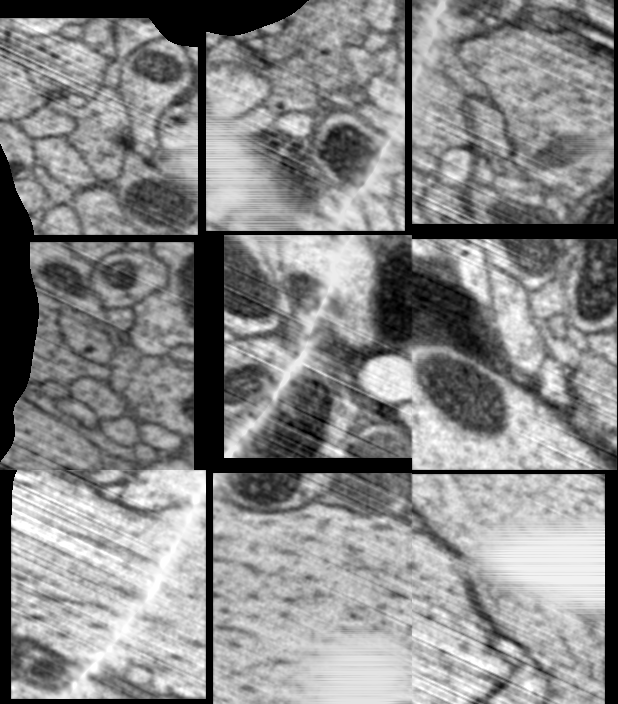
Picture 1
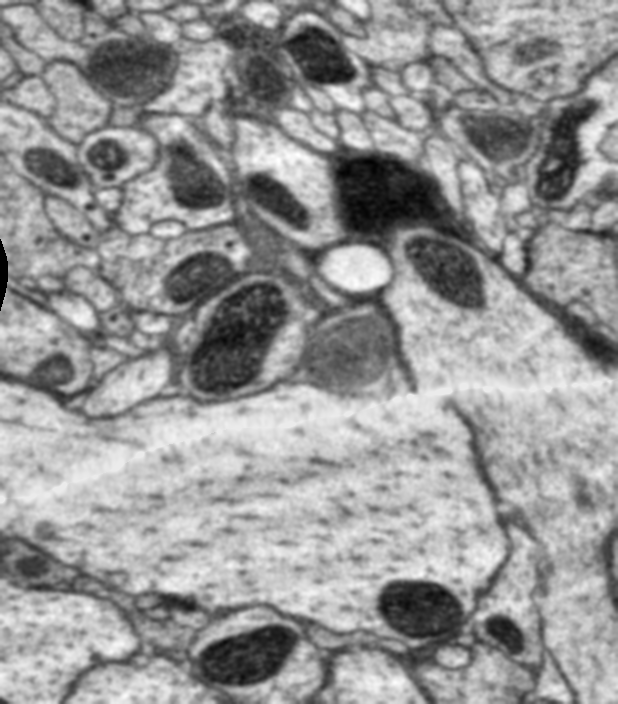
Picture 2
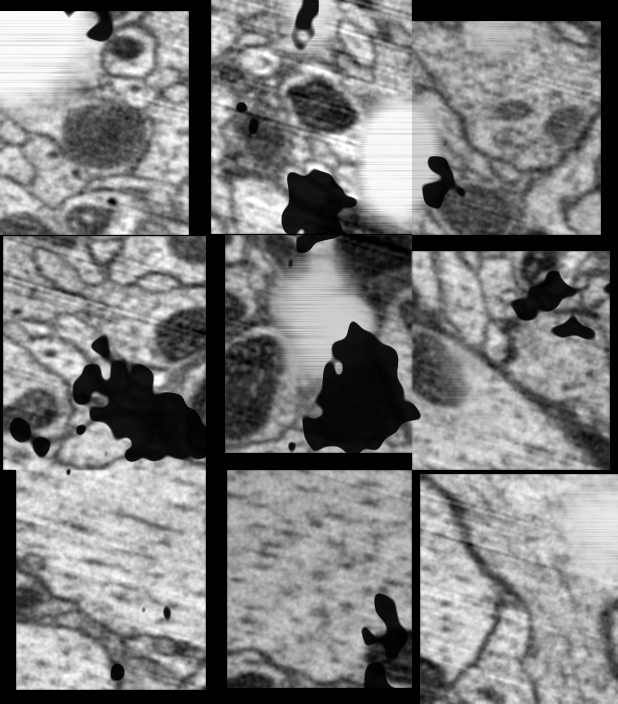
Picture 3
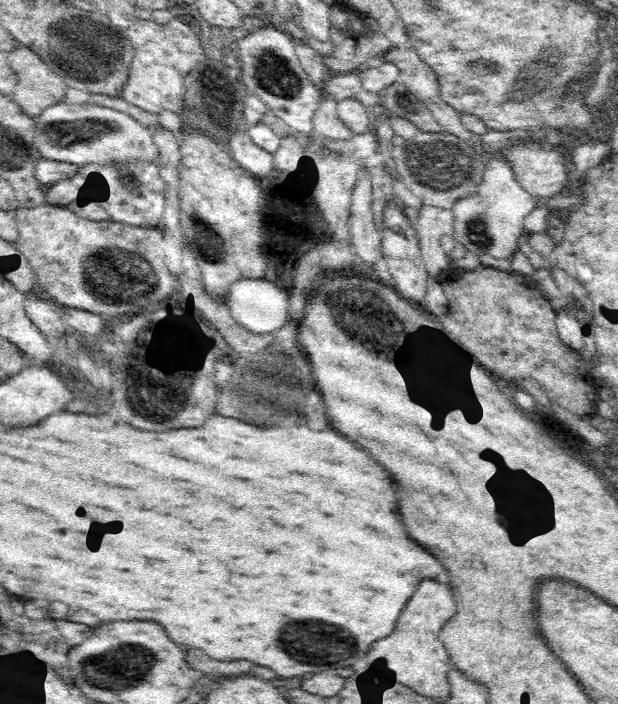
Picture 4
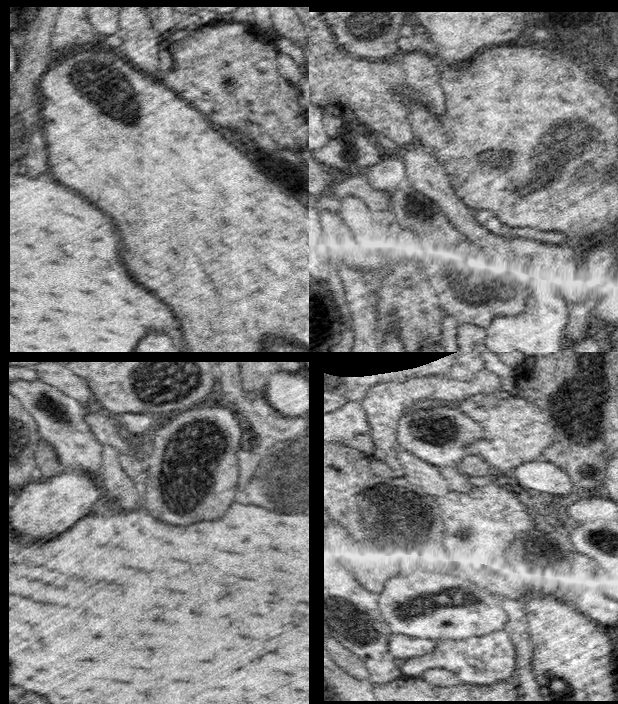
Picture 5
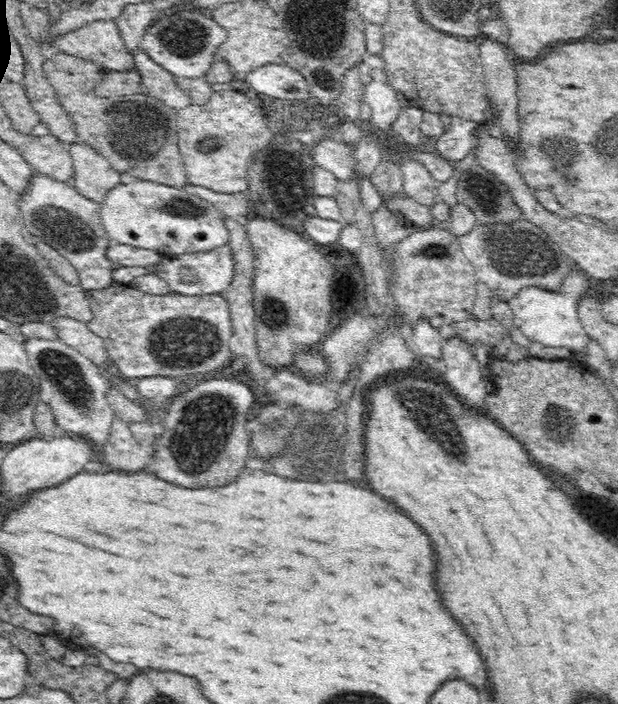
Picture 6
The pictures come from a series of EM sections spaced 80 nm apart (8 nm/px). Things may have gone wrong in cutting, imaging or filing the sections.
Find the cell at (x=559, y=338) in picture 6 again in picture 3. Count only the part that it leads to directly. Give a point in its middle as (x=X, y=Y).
(x=546, y=256)

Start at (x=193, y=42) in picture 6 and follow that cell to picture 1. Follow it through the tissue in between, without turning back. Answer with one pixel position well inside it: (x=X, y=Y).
(x=181, y=130)

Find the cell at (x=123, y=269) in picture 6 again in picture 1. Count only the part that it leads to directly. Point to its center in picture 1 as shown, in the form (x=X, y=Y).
(x=233, y=288)

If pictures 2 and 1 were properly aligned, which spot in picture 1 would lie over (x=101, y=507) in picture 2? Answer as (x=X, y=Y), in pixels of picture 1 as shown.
(x=115, y=608)

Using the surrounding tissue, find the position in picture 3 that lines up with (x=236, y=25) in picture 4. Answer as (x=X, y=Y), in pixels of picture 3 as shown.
(x=276, y=69)

